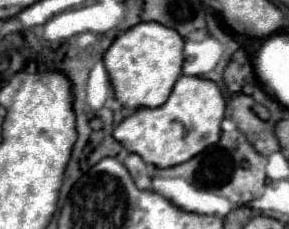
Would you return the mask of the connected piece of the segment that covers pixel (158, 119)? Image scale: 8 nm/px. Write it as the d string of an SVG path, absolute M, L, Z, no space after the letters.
M181 75L171 91L171 97L167 103L161 107L139 107L133 115L125 117L113 131L113 137L127 147L131 153L137 153L145 163L151 163L155 167L173 167L179 163L185 163L193 159L197 153L207 149L209 145L217 143L221 137L221 121L225 115L225 99L217 87L215 81L205 79L205 77L191 77L191 75Z

